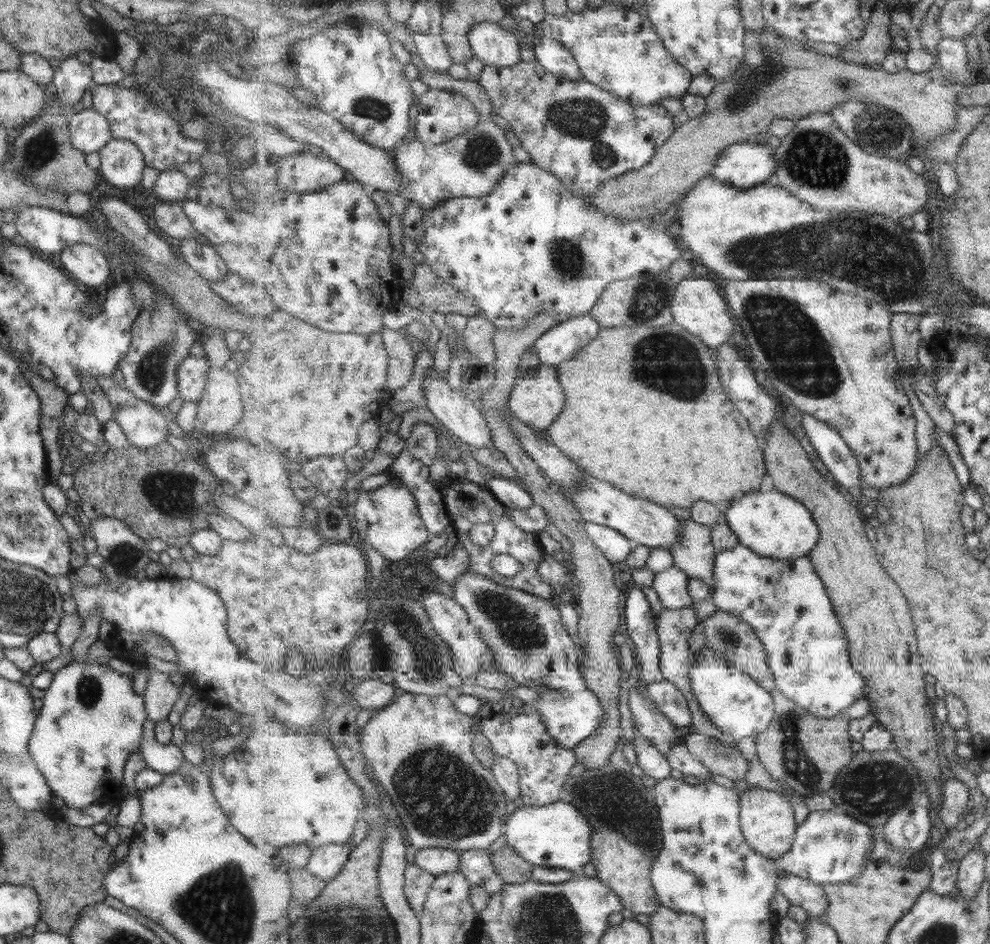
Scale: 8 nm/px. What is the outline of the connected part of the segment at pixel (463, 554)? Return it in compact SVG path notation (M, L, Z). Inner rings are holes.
M458 540L456 548L449 551L444 557L435 557L428 564L428 568L432 570L439 579L449 584L454 584L456 580L468 572L470 569L470 554Z

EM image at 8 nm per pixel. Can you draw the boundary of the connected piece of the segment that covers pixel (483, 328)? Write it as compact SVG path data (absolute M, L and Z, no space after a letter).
M479 314L469 317L467 328L461 333L467 350L480 364L492 365L498 360L494 345L496 326Z

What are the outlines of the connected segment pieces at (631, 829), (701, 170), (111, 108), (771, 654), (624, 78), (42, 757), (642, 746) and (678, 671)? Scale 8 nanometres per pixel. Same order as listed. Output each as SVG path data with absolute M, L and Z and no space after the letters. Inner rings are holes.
M611 766L593 770L585 768L579 776L575 774L571 774L573 778L567 777L567 790L571 792L569 802L579 806L579 810L591 818L590 825L594 828L592 864L597 870L597 878L619 895L624 908L633 914L651 916L662 905L652 881L651 869L663 850L664 833L654 789L648 787L642 777Z
M769 28L758 33L747 29L746 57L742 68L737 69L730 79L719 82L713 89L711 96L706 98L706 112L698 117L680 121L670 140L657 149L649 164L642 169L630 170L621 177L607 181L589 198L590 203L605 216L647 221L683 199L702 178L713 174L720 154L729 145L750 142L761 136L766 137L769 134L770 124L775 119L787 118L798 121L813 113L831 113L837 105L843 105L851 100L879 104L903 115L913 127L918 146L925 146L954 129L958 121L959 89L938 63L929 72L916 73L906 68L891 73L874 66L865 68L864 65L844 61L839 56L833 57L807 50L795 40L779 37Z
M114 84L94 85L91 90L91 98L94 100L93 110L107 120L112 137L132 142L139 149L139 152L141 152L145 166L149 166L149 168L162 171L173 168L173 164L179 167L184 162L197 160L205 150L201 140L183 136L180 127L181 123L169 118L163 105L160 103L155 104L150 99L147 100L147 97L141 92L137 92L135 88L124 88L123 86Z
M739 543L732 549L718 553L713 578L715 587L711 601L717 608L754 626L764 644L777 689L782 690L784 695L822 719L845 712L859 698L865 698L866 679L852 665L846 630L823 580L815 570L814 562L808 556L793 559L767 558Z
M609 2L598 8L587 8L581 12L567 11L558 16L546 14L543 22L534 25L533 37L541 38L541 40L551 38L561 42L577 59L587 82L595 83L603 87L603 90L611 91L611 94L629 102L632 106L652 106L653 104L659 105L663 99L682 99L690 92L690 86L695 77L663 44L655 26L645 14L627 10L627 8L618 7Z
M92 659L71 661L54 673L45 690L27 745L28 753L53 797L62 798L65 806L81 808L120 798L125 763L133 752L139 751L142 724L147 719L143 697L135 693L131 686L132 678Z
M634 727L634 734L633 745L638 766L644 773L658 781L669 778L673 772L670 760L650 740L639 734L636 727Z
M693 606L679 609L678 611L674 611L664 607L664 609L660 612L659 616L657 616L658 621L658 635L660 638L660 643L662 646L662 660L660 665L660 670L662 676L665 680L672 682L683 692L683 694L687 697L688 703L690 704L690 709L693 713L693 727L696 729L697 734L703 734L705 736L710 736L713 738L719 738L724 743L727 743L730 747L735 746L737 740L731 734L726 734L719 729L719 727L715 726L708 714L703 712L703 709L700 707L699 701L695 696L695 693L692 689L692 682L690 677L691 672L691 650L689 650L689 639L692 637L693 629L698 625L697 614L695 614L695 610Z

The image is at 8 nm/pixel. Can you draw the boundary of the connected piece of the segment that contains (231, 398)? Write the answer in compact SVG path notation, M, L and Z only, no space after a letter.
M209 367L203 394L195 403L194 434L226 436L243 412L234 367Z

